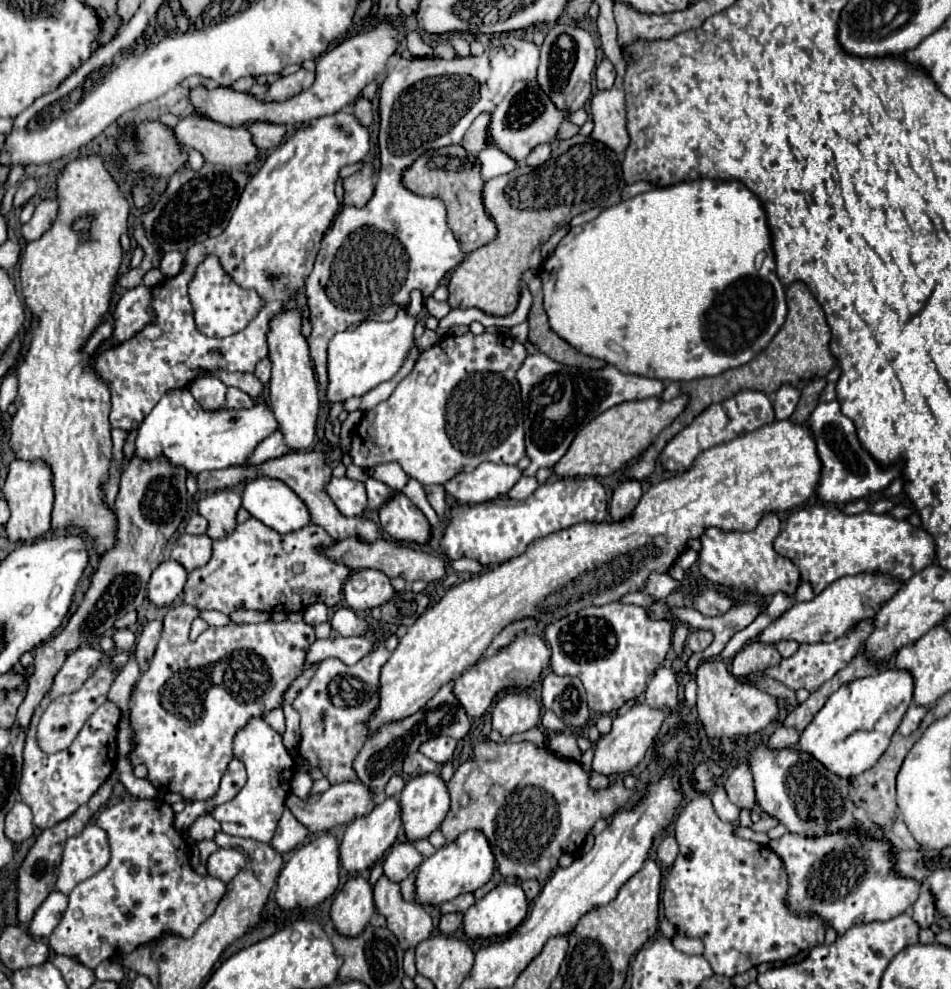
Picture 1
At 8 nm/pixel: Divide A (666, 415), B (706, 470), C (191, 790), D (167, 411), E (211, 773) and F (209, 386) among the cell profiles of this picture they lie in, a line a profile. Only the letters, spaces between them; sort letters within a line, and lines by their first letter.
A
B
C E
D
F

